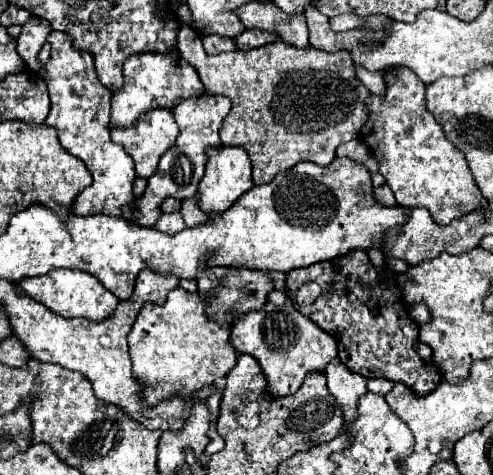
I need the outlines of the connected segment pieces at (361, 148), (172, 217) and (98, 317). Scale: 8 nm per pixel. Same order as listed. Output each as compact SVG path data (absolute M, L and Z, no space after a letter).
M359 139L341 145L341 147L337 149L337 155L339 155L339 157L349 157L349 159L353 159L353 161L357 161L357 163L363 163L369 171L377 171L377 169L379 169L377 159L373 157L371 149L369 149L363 141L359 141Z
M163 213L155 225L155 229L167 233L167 235L175 235L179 231L185 229L185 223L183 223L183 217L181 213Z
M53 269L47 275L41 277L25 277L15 283L15 289L19 293L29 295L35 301L41 301L45 307L49 307L53 313L61 317L87 317L91 321L103 321L107 319L115 307L117 307L117 297L111 295L97 277L75 271L75 269Z

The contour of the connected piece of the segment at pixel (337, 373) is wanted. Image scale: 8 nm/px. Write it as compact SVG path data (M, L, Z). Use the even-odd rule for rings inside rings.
M329 363L329 367L325 367L325 377L327 377L329 391L337 399L337 405L341 405L343 409L345 425L349 425L357 415L359 397L367 393L367 387L365 387L367 379L357 373L351 373L343 363L339 365Z

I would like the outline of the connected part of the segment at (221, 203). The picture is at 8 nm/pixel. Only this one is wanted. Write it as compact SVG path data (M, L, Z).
M209 147L207 157L209 157L209 161L205 167L205 175L199 183L199 193L201 193L199 207L209 215L221 215L231 205L235 205L235 201L245 191L249 191L253 187L251 163L249 163L247 151L241 147Z

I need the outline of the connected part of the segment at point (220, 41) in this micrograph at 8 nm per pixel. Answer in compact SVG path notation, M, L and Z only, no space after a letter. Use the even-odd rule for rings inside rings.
M207 35L203 37L203 47L209 55L213 53L223 53L223 51L237 51L237 43L231 37L221 37L221 35Z

